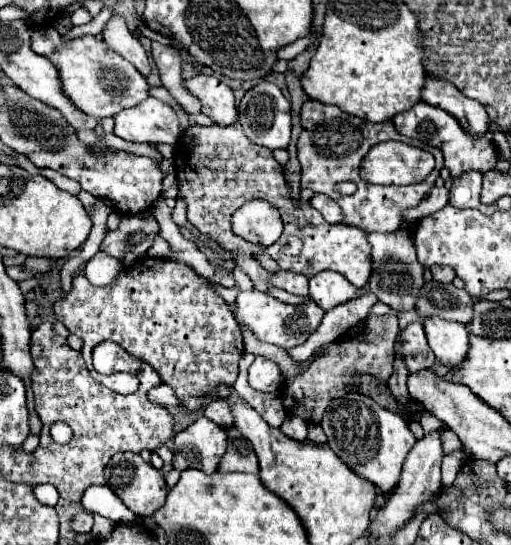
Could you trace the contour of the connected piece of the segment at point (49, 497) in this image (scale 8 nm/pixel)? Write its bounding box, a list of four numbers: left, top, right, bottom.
[32,484,58,506]

